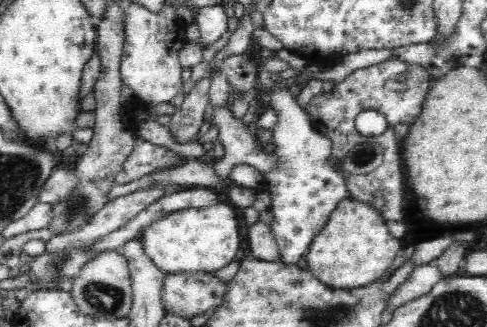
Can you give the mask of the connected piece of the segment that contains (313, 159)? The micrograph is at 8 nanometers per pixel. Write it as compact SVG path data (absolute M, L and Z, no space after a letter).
M285 85L274 86L271 91L270 107L277 113L277 125L273 129L273 143L275 144L273 158L276 164L265 173L265 183L267 183L265 191L271 193L271 215L273 215L271 234L278 247L278 261L284 265L295 265L307 253L307 249L310 249L314 237L327 226L331 211L349 195L344 176L336 173L334 167L330 165L332 142L313 129L311 119L305 116L297 102L297 93L292 92Z

